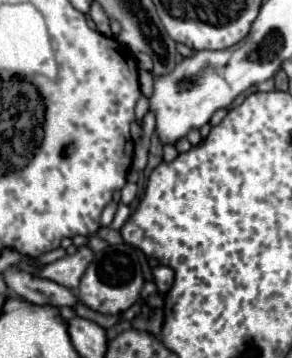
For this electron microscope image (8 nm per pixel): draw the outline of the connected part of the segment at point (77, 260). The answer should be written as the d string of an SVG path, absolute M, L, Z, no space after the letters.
M83 245L77 249L75 255L63 257L55 263L49 263L45 269L41 269L41 273L37 273L39 277L51 279L67 289L77 289L79 281L87 269L87 265L93 261L93 251L89 249L89 245Z

